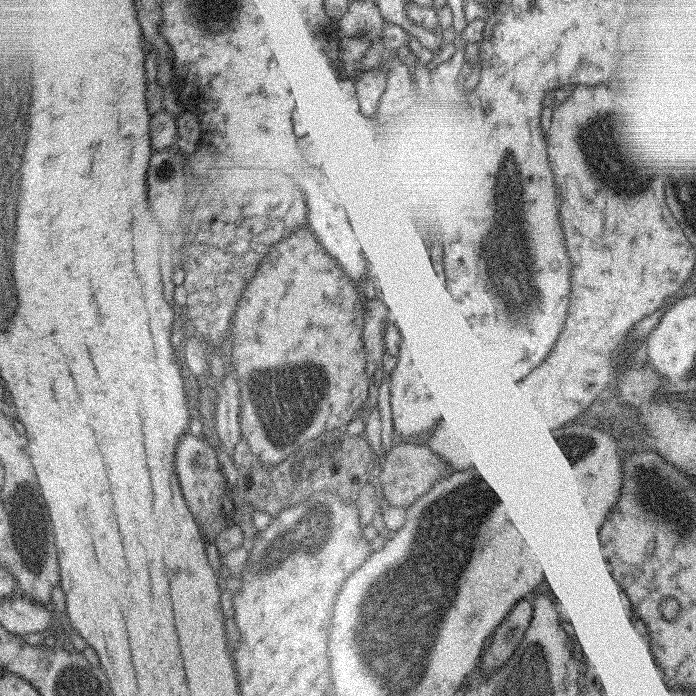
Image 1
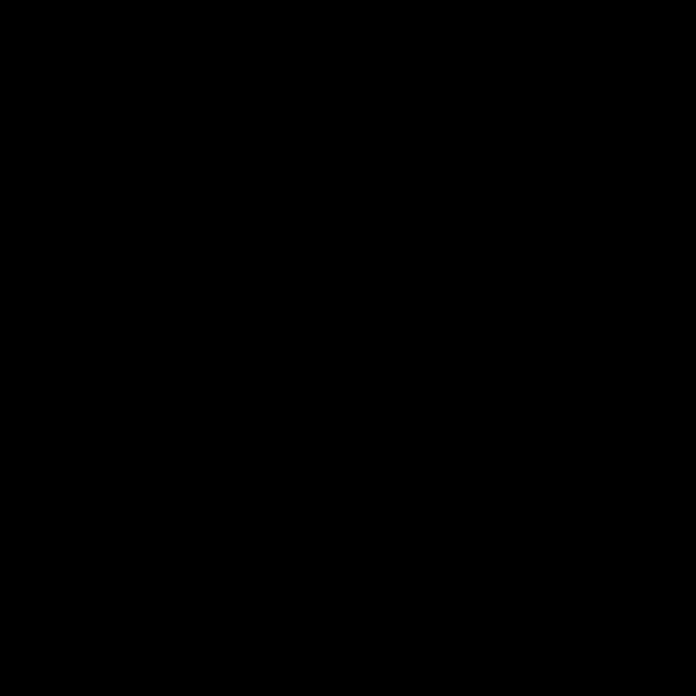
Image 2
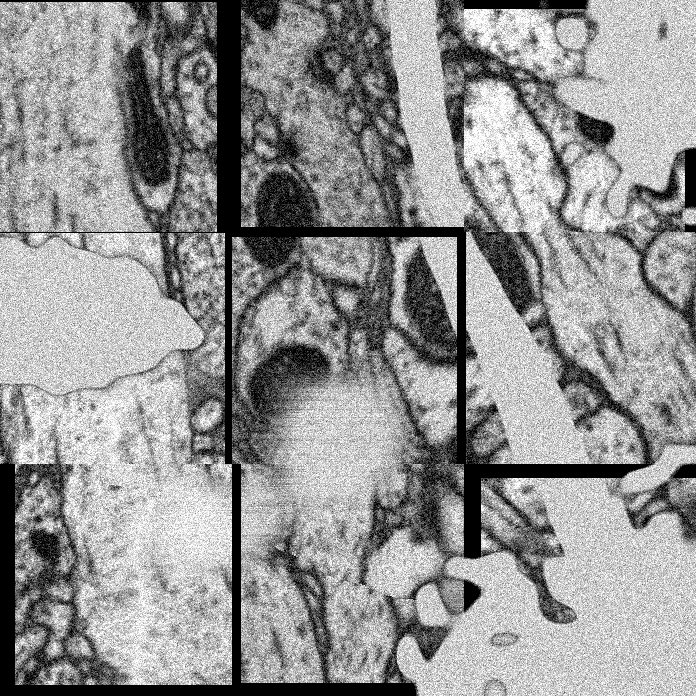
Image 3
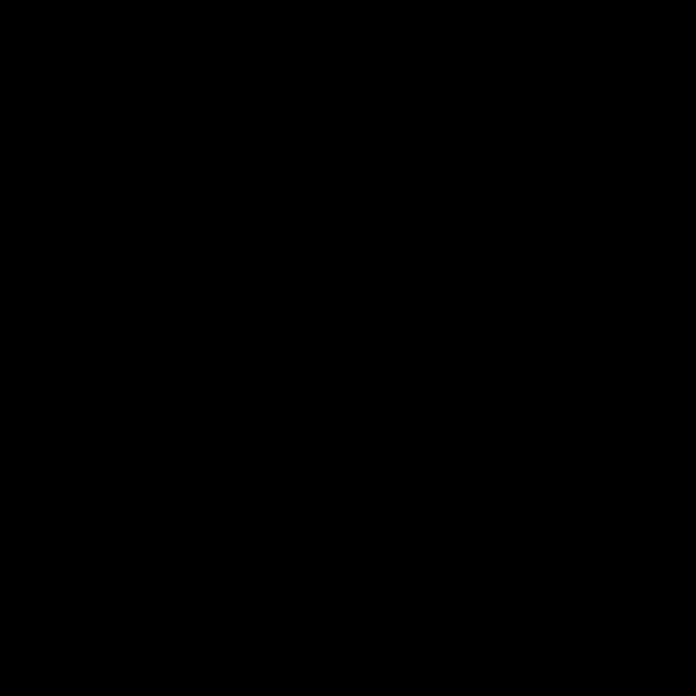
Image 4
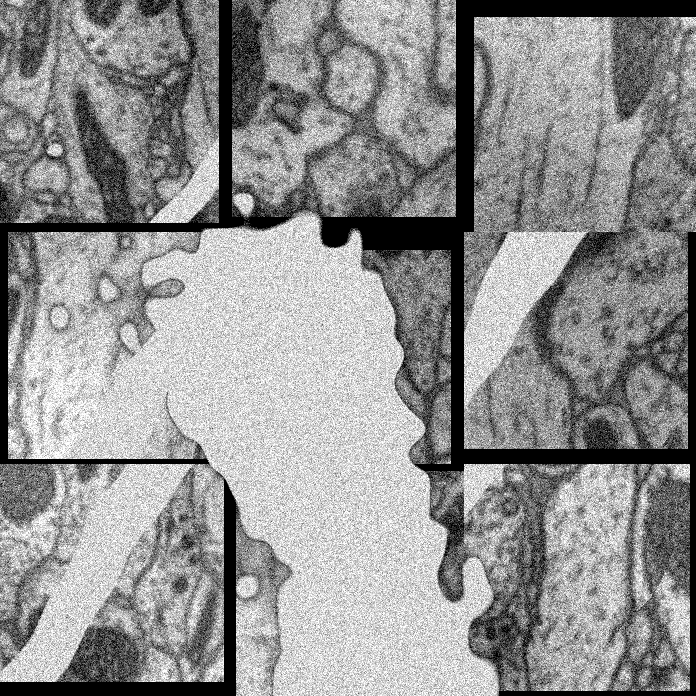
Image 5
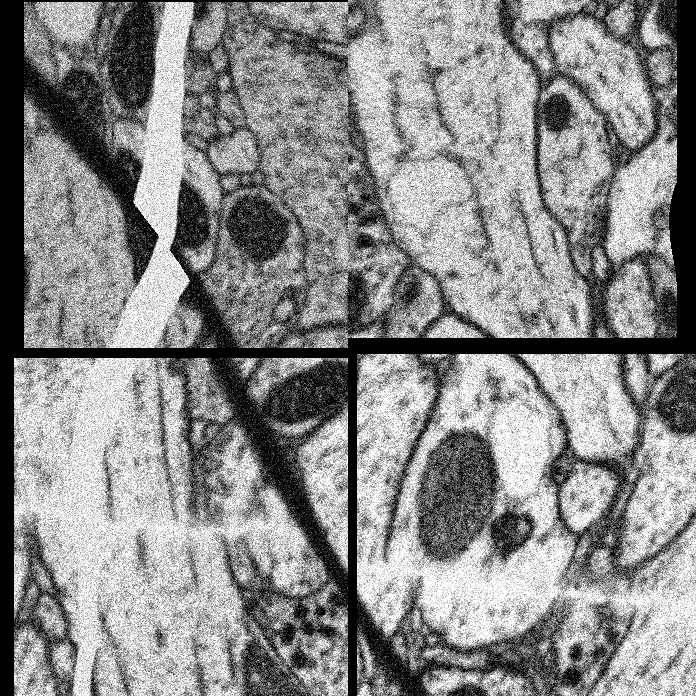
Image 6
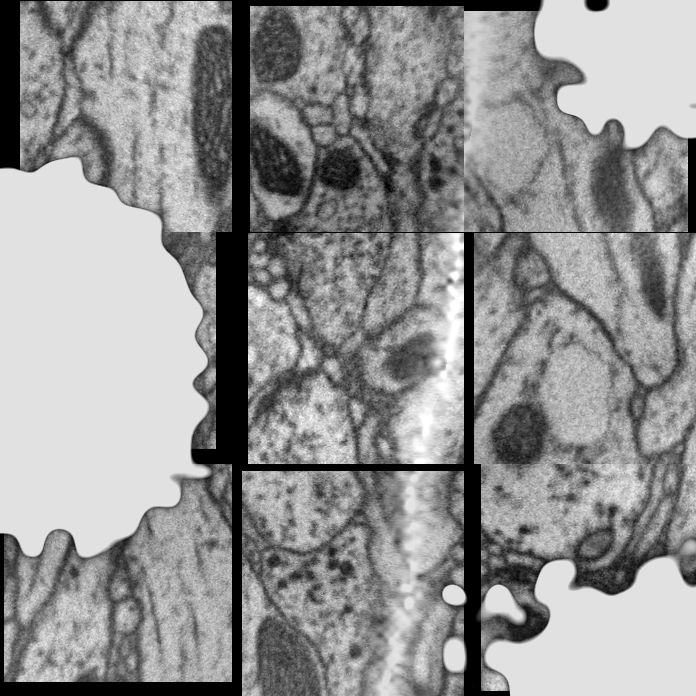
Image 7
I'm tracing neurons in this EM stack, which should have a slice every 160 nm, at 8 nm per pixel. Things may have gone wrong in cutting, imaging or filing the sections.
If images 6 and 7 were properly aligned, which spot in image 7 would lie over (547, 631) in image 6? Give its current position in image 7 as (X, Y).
(607, 571)

